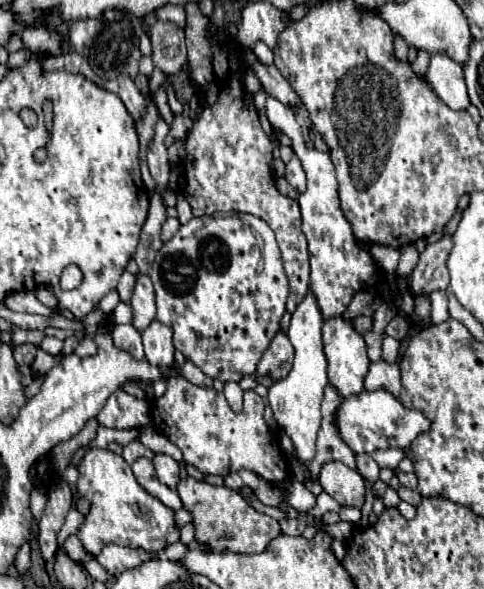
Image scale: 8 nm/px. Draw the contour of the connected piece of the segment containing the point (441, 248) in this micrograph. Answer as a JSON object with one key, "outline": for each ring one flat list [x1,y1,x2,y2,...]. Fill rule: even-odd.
{"outline":[[451,236,441,238,437,244,429,244,421,254,417,268,409,278,409,290,413,296,427,296,435,290,447,290,449,270,445,260,451,252]]}

